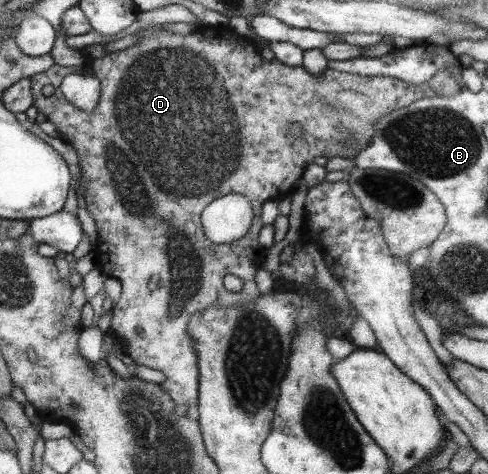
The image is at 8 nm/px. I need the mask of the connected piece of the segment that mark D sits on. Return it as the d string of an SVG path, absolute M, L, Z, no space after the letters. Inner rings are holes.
M161 25L150 27L150 29L143 29L144 31L154 30L149 36L141 38L137 44L125 48L125 50L111 52L110 54L101 57L93 58L85 55L86 63L81 67L51 67L47 72L41 73L38 76L32 76L32 99L33 104L37 110L45 114L46 121L51 121L55 127L59 137L63 142L72 145L78 155L78 161L81 167L83 181L81 184L85 186L83 189L83 196L87 203L87 211L93 215L97 229L99 229L99 245L97 245L97 259L96 267L107 275L109 278L117 279L122 285L122 294L119 301L115 302L115 307L111 310L113 318L111 319L110 330L118 339L121 339L124 346L124 354L133 358L133 361L140 366L151 367L160 371L165 375L165 382L160 385L174 398L175 405L195 405L198 403L198 385L201 383L201 369L198 365L198 349L190 335L191 319L195 317L195 313L203 311L207 306L233 306L241 302L249 302L262 295L257 287L255 281L257 270L262 267L262 261L267 255L268 249L258 243L258 235L261 228L264 226L262 222L262 206L269 202L269 199L281 193L287 193L293 183L297 179L301 179L303 171L306 171L307 166L313 162L315 157L325 156L327 158L340 156L355 159L363 149L369 146L373 141L375 130L377 130L377 123L383 119L387 114L395 111L401 111L407 108L413 102L423 98L433 97L451 97L461 92L462 87L458 85L455 77L449 71L440 71L433 79L426 83L419 85L409 85L405 81L398 78L386 76L357 76L349 73L342 73L338 70L327 69L323 75L311 75L309 71L302 66L287 66L282 62L264 60L261 56L261 49L257 40L253 40L242 34L236 32L227 25L221 26L203 26L197 28L195 31L187 36L169 32L169 30L158 29ZM69 74L83 74L97 78L100 82L101 98L99 99L97 108L93 112L87 112L77 109L69 101L61 97L60 85L65 76ZM45 85L53 85L55 87L57 96L45 97L42 95L42 89ZM287 123L300 123L303 127L305 136L296 137L291 135L289 125ZM354 137L356 143L347 145L346 139ZM228 193L238 193L247 197L250 200L252 209L254 211L254 218L252 219L252 226L245 236L231 244L213 244L204 235L201 223L201 213L203 209L219 197L224 197ZM207 275L215 275L215 277L225 277L225 275L236 275L243 281L243 289L239 291L239 295L235 292L229 293L223 287L223 279L197 279L197 277L207 277Z

